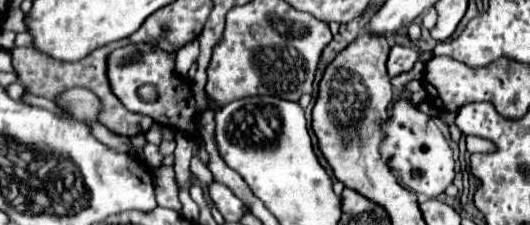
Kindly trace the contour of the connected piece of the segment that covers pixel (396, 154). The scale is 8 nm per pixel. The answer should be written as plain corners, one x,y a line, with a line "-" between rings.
398,99
390,109
390,119
386,121
384,141
380,145
382,159
400,177
400,183
420,195
438,197
454,179
454,157
448,141
440,133
434,117
420,113
408,99

